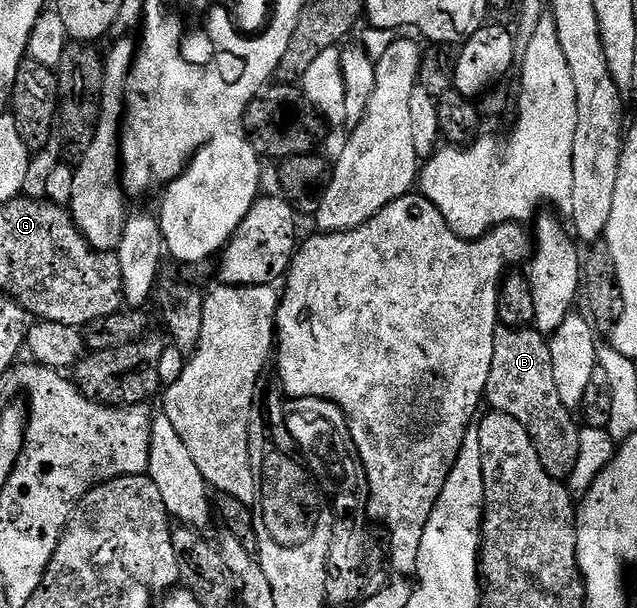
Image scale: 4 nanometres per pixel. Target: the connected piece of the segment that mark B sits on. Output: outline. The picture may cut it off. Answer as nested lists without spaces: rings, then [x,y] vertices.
[[[497,326],[485,400],[493,410],[522,423],[530,433],[544,471],[551,479],[567,480],[578,459],[581,428],[569,407],[562,405],[554,380],[548,339],[543,334],[532,327],[510,329]]]

